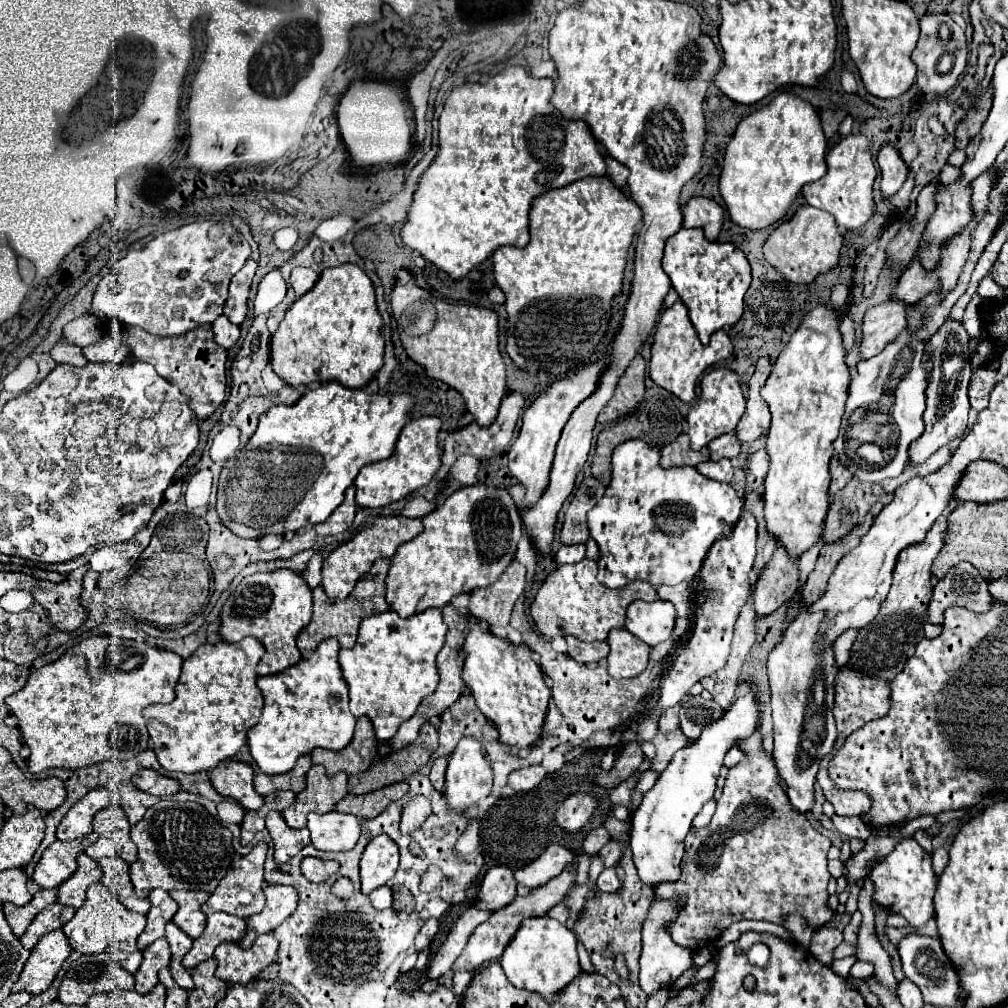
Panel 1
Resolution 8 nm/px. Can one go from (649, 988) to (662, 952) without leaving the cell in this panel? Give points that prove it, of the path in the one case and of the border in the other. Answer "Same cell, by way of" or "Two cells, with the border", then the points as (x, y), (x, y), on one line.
Same cell, by way of (648, 982)

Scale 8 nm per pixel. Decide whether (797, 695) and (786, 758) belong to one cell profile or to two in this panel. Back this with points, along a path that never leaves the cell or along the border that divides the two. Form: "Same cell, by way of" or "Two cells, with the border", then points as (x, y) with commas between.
Same cell, by way of (790, 726)

